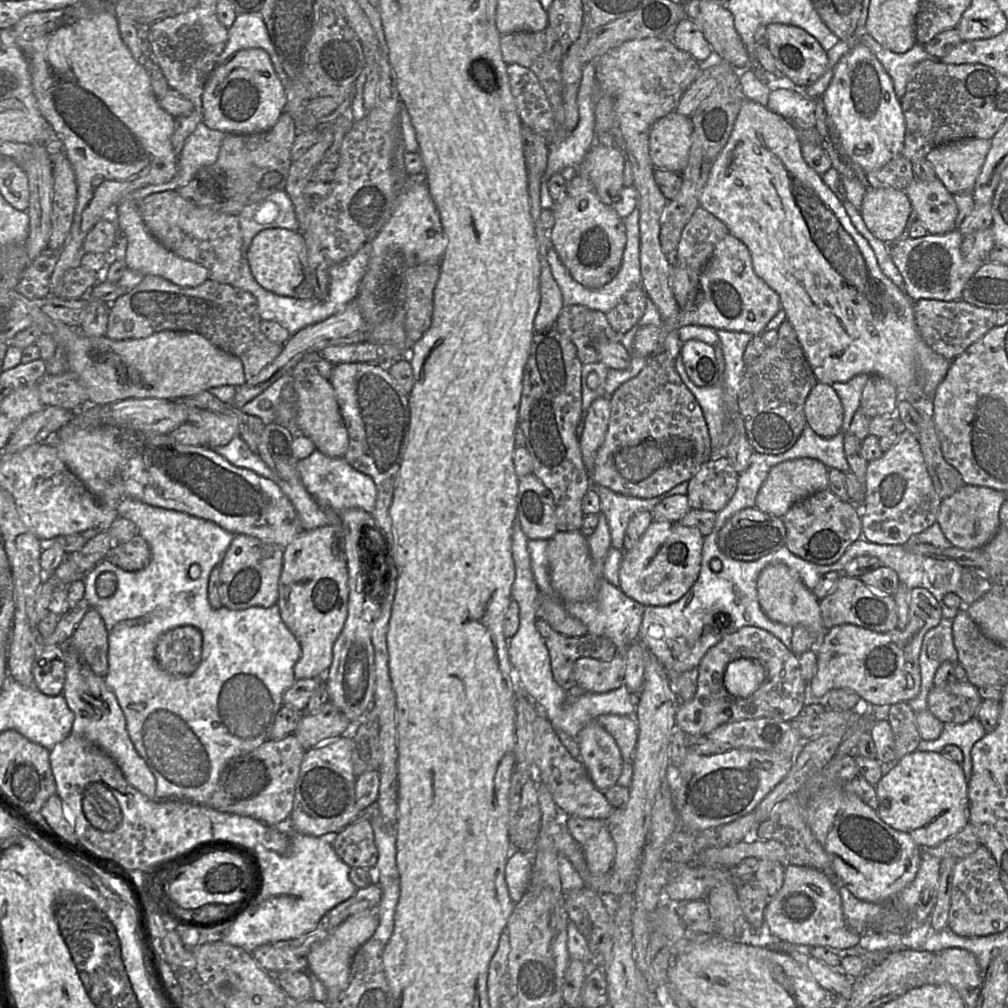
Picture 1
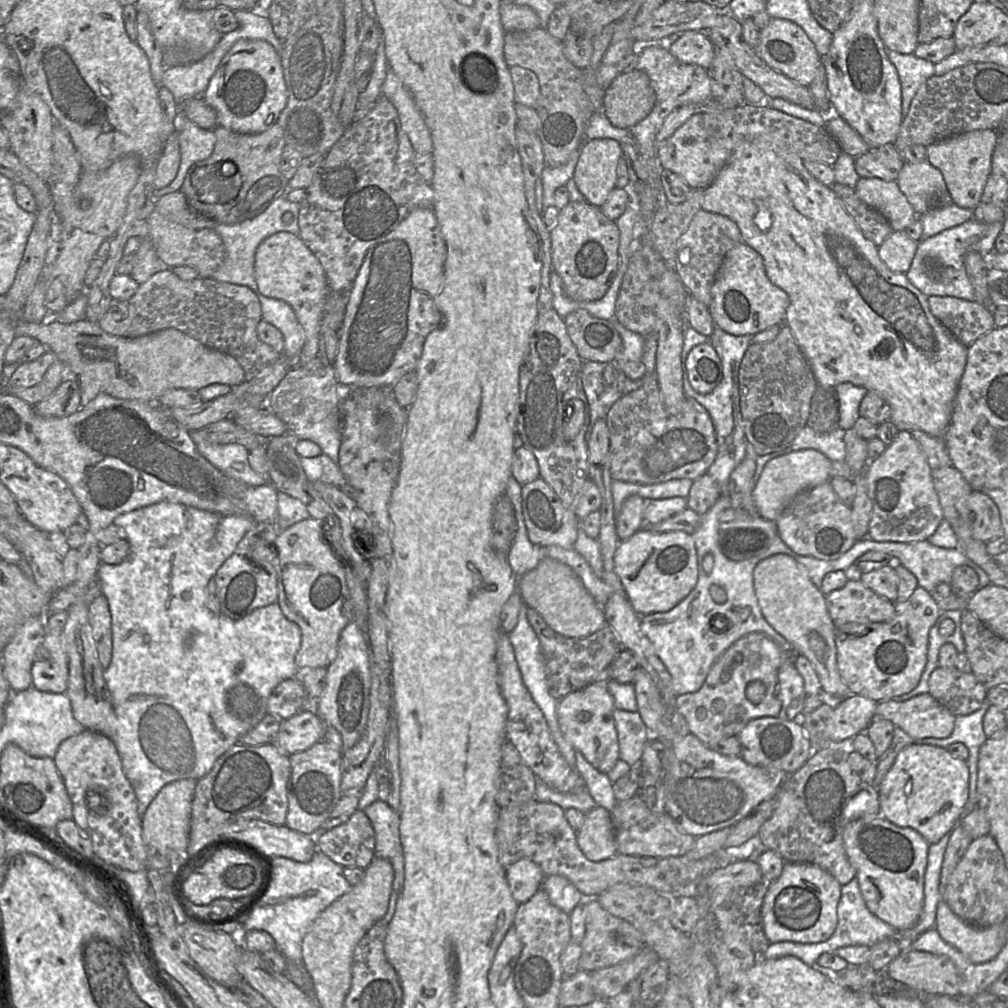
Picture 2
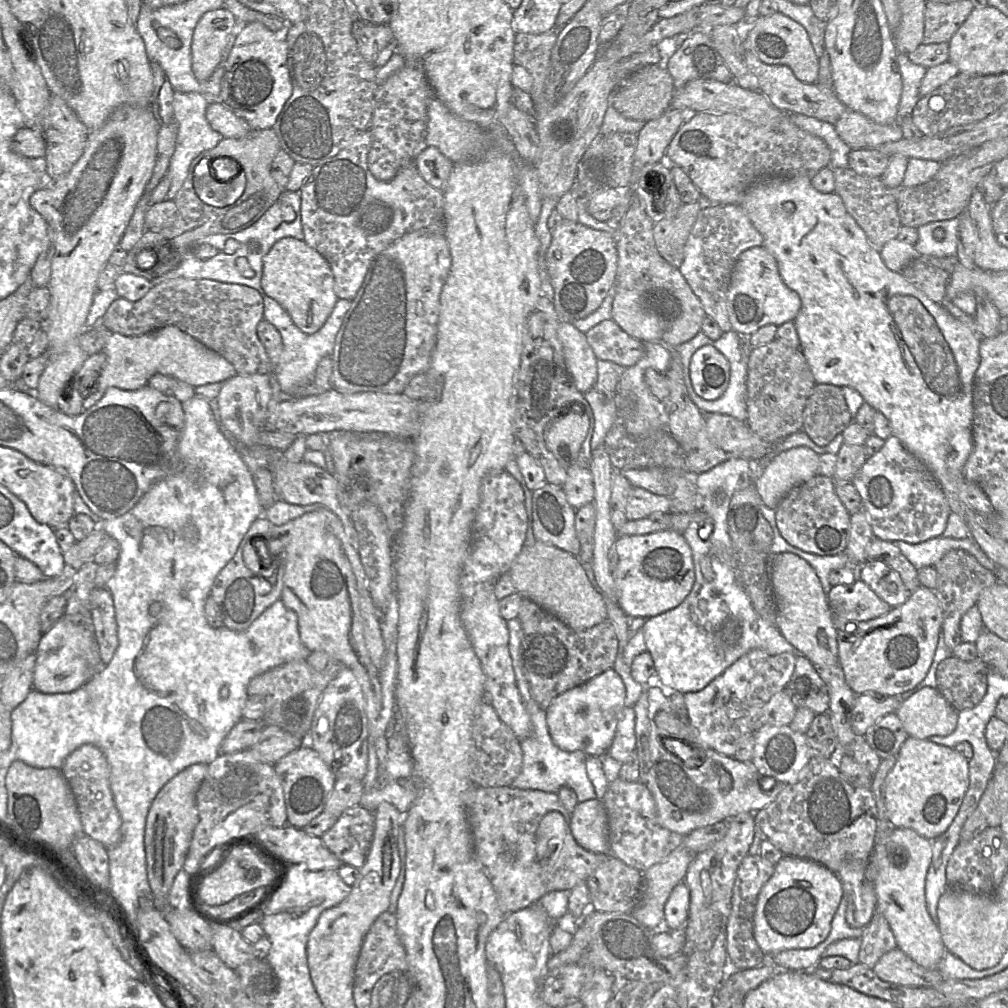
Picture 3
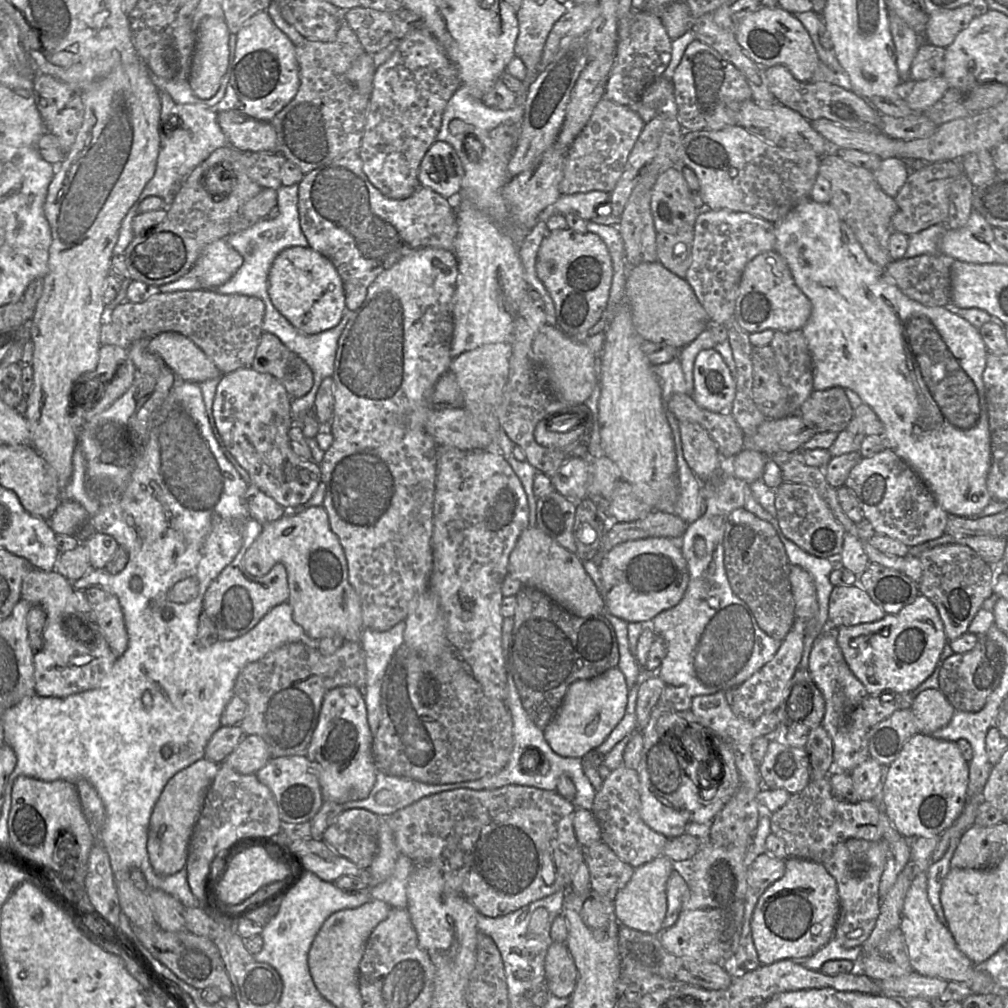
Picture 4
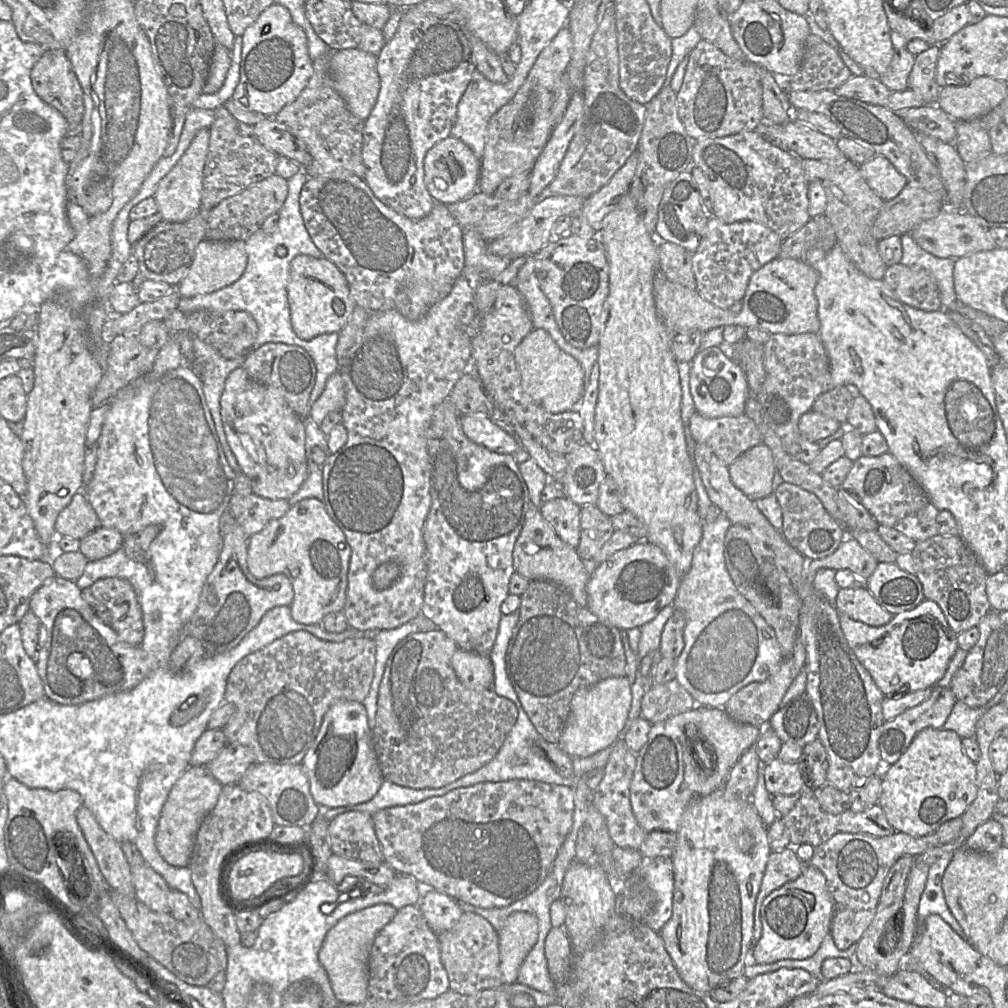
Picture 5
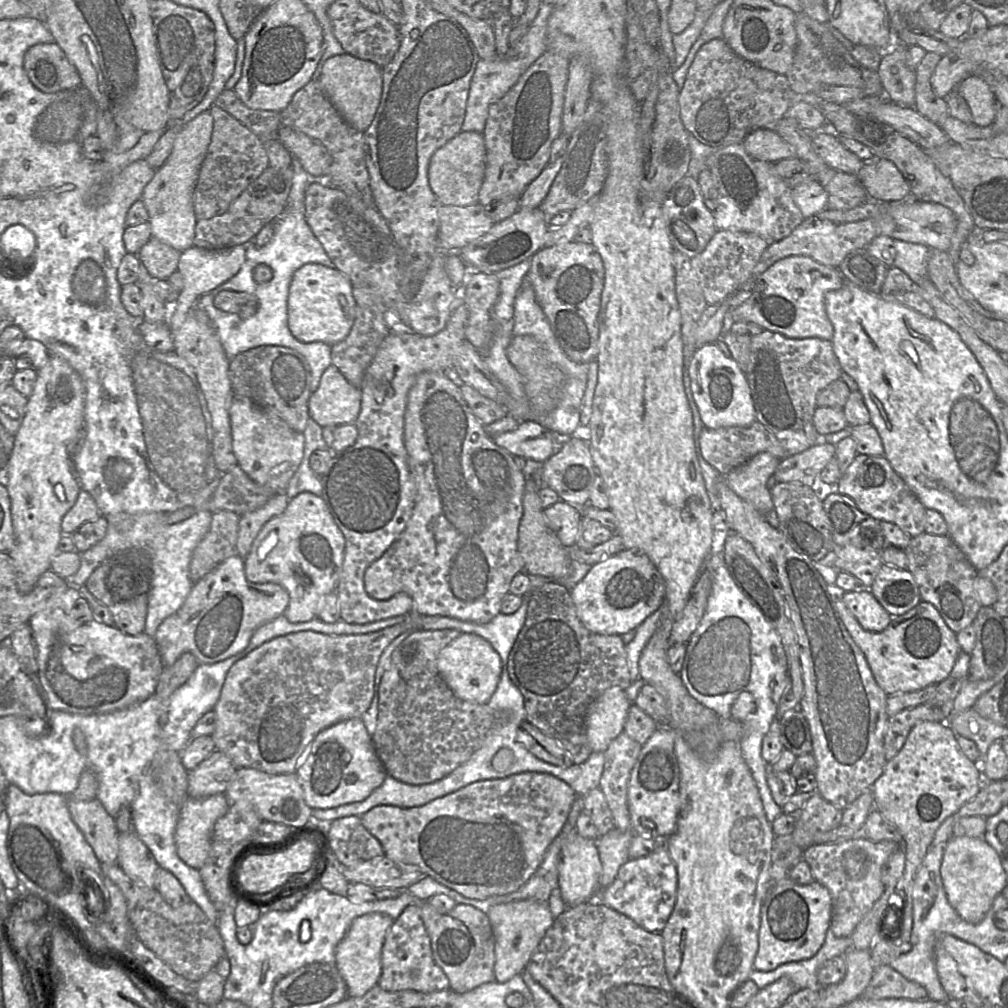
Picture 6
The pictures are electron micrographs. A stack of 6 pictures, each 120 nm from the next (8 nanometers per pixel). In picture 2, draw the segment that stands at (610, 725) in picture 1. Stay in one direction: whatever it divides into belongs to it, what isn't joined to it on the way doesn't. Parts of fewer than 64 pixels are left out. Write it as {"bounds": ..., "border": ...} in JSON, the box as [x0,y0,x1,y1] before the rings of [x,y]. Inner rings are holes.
{"bounds":[613,708,649,767],"border":[[[615,708],[613,719],[618,738],[619,759],[637,767],[643,748],[649,740],[649,731],[638,711],[629,712]]]}

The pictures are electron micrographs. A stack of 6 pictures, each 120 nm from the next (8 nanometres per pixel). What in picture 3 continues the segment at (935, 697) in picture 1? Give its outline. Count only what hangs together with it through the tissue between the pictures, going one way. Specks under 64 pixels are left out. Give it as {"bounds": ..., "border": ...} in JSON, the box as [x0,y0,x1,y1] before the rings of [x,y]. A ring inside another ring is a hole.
{"bounds":[936,656,989,712],"border":[[[954,656],[942,660],[936,670],[936,689],[958,712],[977,706],[987,691],[989,668],[978,657],[972,661],[963,661]]]}

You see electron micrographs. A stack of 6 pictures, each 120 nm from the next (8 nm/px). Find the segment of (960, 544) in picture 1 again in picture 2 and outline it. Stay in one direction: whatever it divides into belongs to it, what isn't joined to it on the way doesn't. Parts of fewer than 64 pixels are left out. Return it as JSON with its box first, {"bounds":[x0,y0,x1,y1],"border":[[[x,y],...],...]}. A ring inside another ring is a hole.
{"bounds":[968,490,1003,543],"border":[[[972,490],[968,507],[974,514],[972,537],[975,540],[987,543],[1003,536],[998,507],[988,495]]]}

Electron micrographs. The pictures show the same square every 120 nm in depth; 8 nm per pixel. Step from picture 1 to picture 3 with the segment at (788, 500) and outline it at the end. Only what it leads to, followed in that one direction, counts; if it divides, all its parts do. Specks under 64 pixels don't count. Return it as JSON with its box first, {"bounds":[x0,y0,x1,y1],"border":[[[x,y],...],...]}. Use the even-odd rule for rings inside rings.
{"bounds":[754,447,819,509],"border":[[[797,447],[776,455],[754,483],[763,503],[775,509],[791,489],[819,475],[819,456],[808,447]]]}

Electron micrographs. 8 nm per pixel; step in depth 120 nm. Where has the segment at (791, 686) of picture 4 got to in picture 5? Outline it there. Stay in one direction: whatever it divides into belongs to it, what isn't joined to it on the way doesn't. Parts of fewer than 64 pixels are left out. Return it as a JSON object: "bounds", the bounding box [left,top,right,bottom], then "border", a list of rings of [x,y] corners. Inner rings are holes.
{"bounds":[769,692,819,747],"border":[[[806,692],[780,707],[770,718],[769,724],[783,743],[801,747],[815,741],[819,734],[817,713]]]}

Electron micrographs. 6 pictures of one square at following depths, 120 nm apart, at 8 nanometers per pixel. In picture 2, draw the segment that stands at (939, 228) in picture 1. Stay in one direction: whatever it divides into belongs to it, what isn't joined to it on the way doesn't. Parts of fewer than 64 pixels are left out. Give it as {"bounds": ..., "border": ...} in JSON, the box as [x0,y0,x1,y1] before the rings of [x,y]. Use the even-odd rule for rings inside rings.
{"bounds":[896,159,954,216],"border":[[[927,159],[914,164],[906,162],[896,182],[918,216],[954,203],[941,171],[932,166]]]}

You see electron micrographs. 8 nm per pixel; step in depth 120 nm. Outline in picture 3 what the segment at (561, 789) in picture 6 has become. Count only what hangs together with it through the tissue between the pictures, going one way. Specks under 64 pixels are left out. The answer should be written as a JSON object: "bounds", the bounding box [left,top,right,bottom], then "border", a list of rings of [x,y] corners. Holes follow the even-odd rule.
{"bounds":[465,787,611,916],"border":[[[473,787],[465,794],[465,808],[471,831],[474,854],[486,871],[494,887],[498,905],[505,916],[525,909],[553,891],[570,892],[580,882],[586,882],[593,872],[611,854],[593,854],[583,849],[571,831],[571,814],[560,802],[557,794],[513,787]],[[550,812],[561,814],[566,822],[566,835],[559,851],[550,859],[540,859],[536,852],[535,837],[542,819]]]}

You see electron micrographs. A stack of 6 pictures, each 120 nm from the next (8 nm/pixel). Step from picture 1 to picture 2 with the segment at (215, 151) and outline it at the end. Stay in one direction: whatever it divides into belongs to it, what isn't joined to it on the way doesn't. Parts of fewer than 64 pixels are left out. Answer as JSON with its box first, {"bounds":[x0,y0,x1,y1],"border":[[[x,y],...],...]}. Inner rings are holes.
{"bounds":[153,108,216,199],"border":[[[179,108],[178,128],[180,143],[180,164],[174,180],[164,188],[154,189],[153,197],[159,199],[163,195],[180,191],[190,167],[207,159],[213,152],[216,135],[214,130],[203,129],[187,119]]]}

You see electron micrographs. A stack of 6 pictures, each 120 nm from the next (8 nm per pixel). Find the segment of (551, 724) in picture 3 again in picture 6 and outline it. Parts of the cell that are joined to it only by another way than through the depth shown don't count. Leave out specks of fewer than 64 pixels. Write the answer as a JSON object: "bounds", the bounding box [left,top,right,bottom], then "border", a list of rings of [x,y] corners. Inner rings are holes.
{"bounds":[585,687,630,752],"border":[[[619,687],[605,690],[590,706],[585,718],[585,731],[592,752],[604,752],[622,732],[630,701]]]}

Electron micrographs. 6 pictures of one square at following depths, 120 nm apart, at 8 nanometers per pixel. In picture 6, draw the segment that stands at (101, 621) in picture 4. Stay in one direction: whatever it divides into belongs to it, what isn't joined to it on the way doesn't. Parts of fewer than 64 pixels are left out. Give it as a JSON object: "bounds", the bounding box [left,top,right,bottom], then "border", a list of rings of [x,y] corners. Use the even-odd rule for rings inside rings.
{"bounds":[85,549,153,634],"border":[[[139,549],[121,551],[104,561],[90,576],[85,586],[105,605],[114,619],[114,626],[125,634],[144,632],[153,570],[148,554]]]}

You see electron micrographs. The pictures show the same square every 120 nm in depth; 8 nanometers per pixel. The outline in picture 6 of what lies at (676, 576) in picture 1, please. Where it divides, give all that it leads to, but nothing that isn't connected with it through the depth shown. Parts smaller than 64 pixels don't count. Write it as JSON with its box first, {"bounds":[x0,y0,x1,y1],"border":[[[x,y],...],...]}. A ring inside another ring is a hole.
{"bounds":[570,549,665,635],"border":[[[625,549],[591,566],[588,573],[570,589],[577,616],[589,631],[622,635],[636,628],[665,599],[665,582],[647,555]]]}

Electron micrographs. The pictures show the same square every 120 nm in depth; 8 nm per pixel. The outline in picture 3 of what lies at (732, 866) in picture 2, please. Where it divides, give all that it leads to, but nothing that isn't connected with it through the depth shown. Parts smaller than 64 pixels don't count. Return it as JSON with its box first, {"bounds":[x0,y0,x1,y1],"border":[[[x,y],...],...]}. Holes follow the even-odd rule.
{"bounds":[726,855,775,971],"border":[[[747,855],[740,863],[732,889],[731,911],[726,925],[726,950],[736,971],[756,968],[766,962],[766,955],[758,946],[753,933],[753,918],[758,895],[771,878],[775,866],[760,855]]]}

